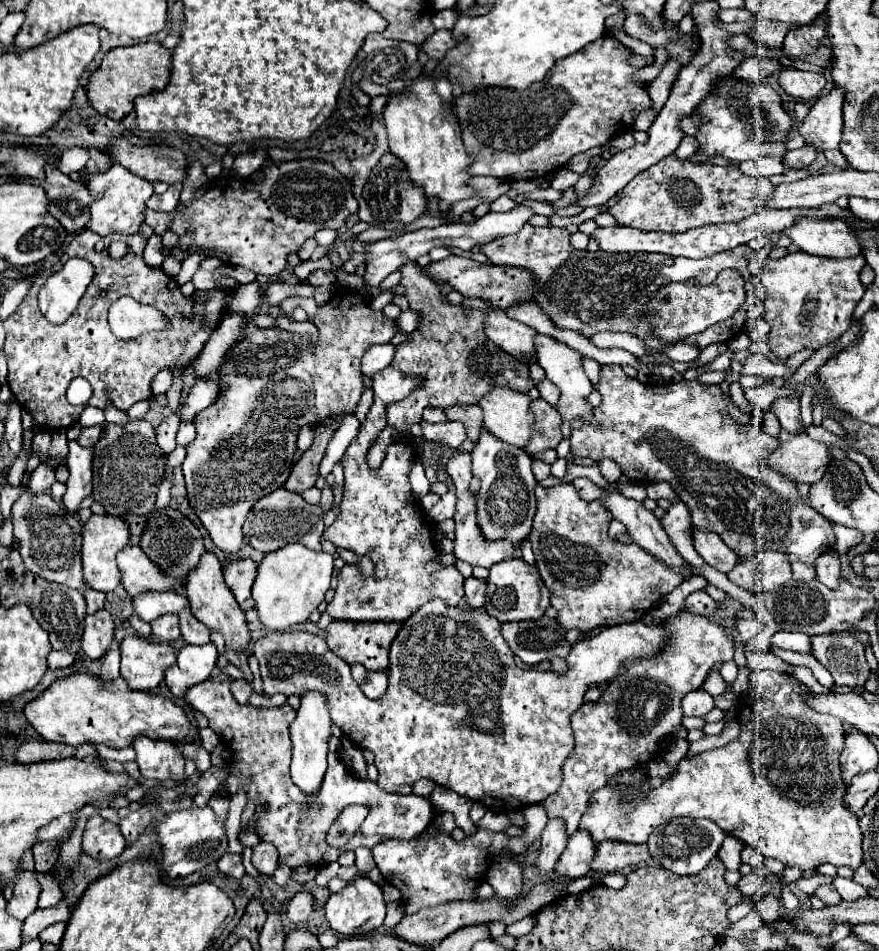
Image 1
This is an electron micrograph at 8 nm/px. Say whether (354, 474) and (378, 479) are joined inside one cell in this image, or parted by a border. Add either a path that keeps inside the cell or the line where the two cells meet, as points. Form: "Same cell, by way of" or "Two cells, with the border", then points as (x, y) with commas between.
Same cell, by way of (365, 481)

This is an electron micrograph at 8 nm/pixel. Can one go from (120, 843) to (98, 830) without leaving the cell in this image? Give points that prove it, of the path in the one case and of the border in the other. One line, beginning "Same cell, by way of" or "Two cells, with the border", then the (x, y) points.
Same cell, by way of (113, 835)

